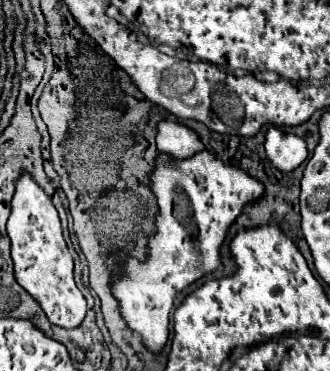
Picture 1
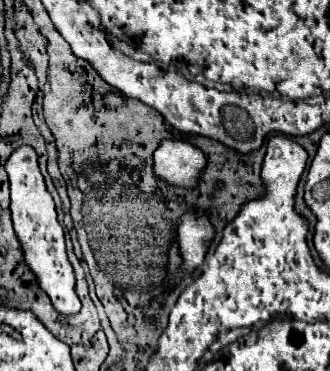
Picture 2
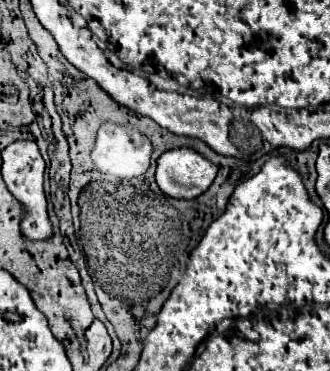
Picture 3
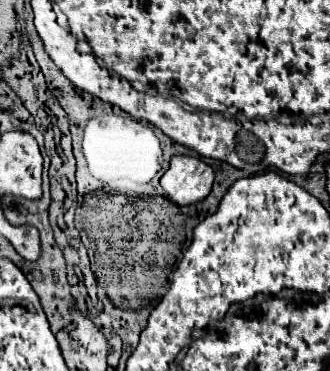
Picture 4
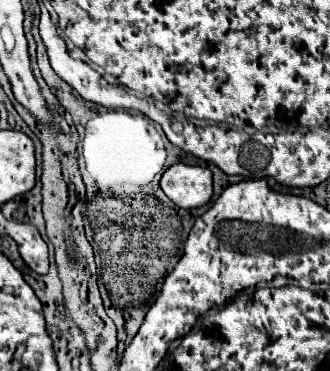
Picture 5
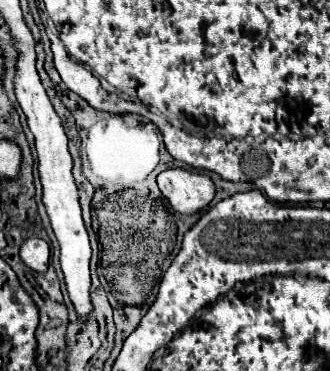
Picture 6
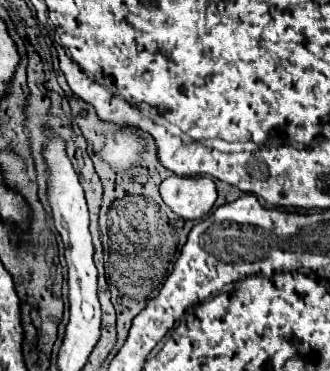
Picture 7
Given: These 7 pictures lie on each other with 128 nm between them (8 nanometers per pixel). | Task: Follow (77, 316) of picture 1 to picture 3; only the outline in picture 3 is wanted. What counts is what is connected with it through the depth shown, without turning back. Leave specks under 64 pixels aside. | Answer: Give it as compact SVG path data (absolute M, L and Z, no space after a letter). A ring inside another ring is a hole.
M18 140L16 144L10 144L4 152L2 152L2 176L4 182L10 190L10 194L22 204L24 208L24 218L20 222L22 234L28 240L50 240L54 236L52 230L52 222L48 218L48 202L44 193L44 160L38 152L36 142L30 140Z

